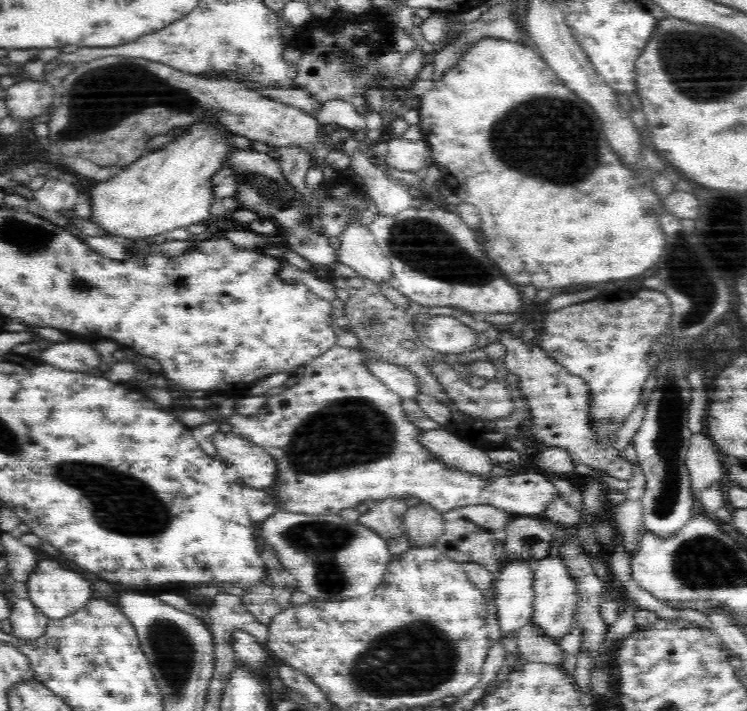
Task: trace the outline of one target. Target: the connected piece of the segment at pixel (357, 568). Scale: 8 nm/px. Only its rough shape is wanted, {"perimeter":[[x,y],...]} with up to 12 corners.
{"perimeter":[[279,510],[261,536],[322,602],[372,593],[392,559],[338,514]]}

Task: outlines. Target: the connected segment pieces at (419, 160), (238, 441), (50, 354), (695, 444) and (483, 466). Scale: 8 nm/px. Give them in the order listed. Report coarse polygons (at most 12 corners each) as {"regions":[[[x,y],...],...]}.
{"regions":[[[426,140],[388,142],[388,167],[418,172],[431,156]],[[216,432],[218,456],[239,481],[265,490],[277,485],[276,458],[234,432]],[[52,343],[39,358],[62,370],[100,368],[92,343]],[[705,434],[691,436],[686,467],[696,501],[725,480],[724,459]],[[450,428],[420,430],[418,441],[446,466],[489,475],[486,449]]]}

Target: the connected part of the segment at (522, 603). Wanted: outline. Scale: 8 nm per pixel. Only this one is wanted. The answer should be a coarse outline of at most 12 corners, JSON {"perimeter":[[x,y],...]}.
{"perimeter":[[508,560],[494,591],[501,638],[531,620],[534,568]]}

